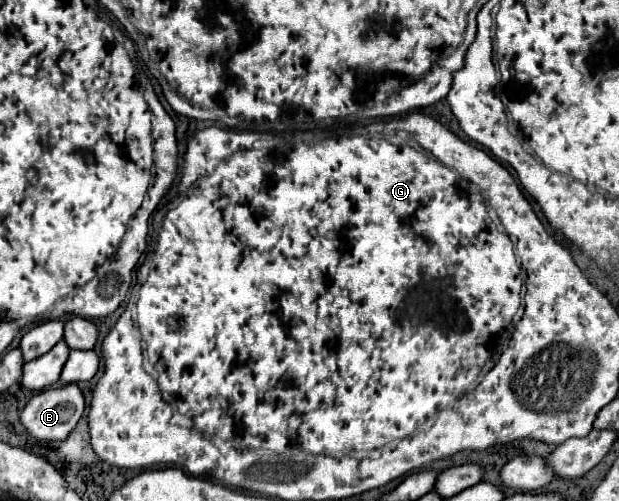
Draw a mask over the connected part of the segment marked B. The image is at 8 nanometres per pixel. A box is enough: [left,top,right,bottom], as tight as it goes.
[21,384,85,440]

